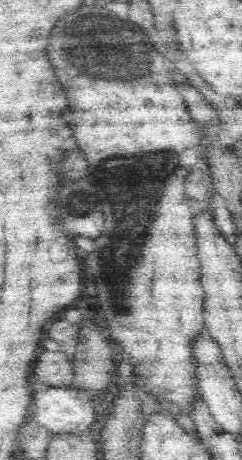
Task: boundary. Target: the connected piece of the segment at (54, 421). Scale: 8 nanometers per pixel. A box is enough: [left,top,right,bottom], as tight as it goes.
[31,388,95,435]

